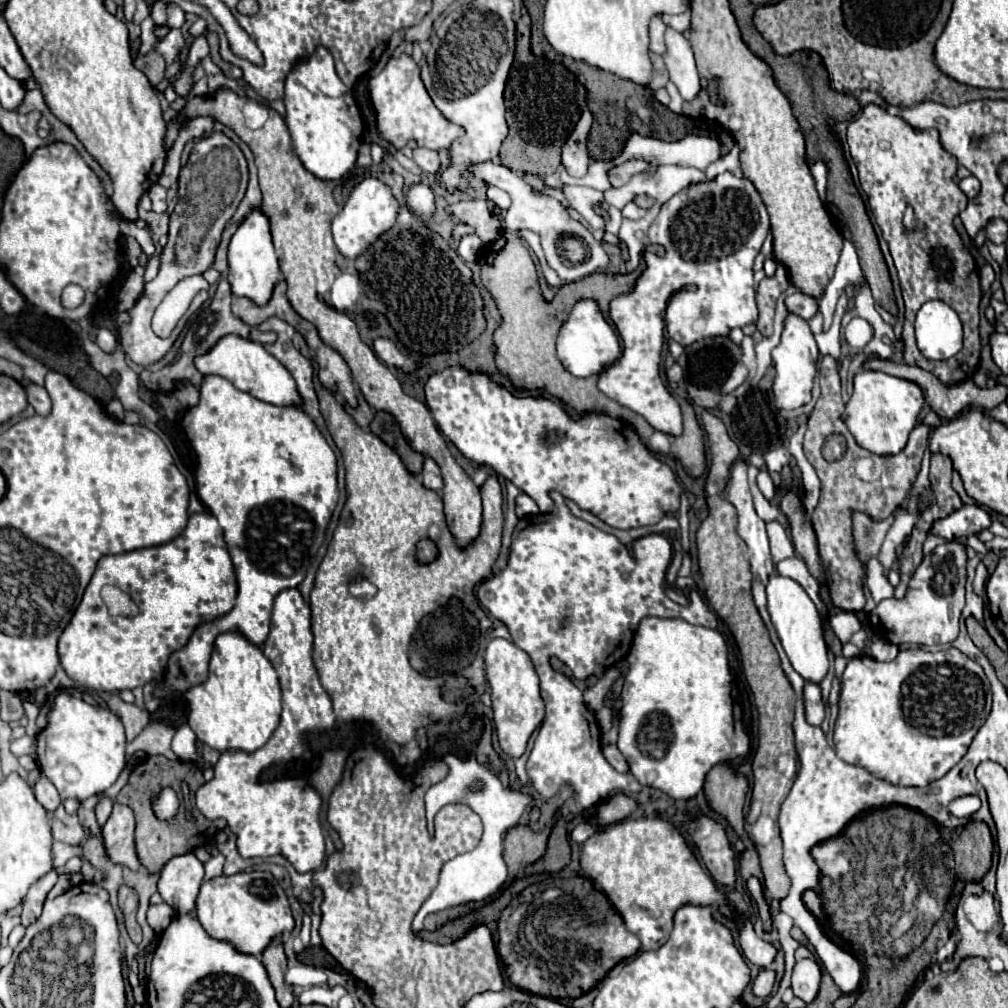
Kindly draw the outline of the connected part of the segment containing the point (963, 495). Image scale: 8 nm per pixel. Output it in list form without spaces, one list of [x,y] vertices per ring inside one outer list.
[[[954,471],[952,474],[952,486],[955,489],[955,491],[960,496],[962,502],[964,504],[975,504],[975,500],[969,497],[964,489],[963,482],[960,478],[960,475]]]

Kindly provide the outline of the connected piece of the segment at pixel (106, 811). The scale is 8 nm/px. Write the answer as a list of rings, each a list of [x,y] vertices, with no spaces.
[[[99,795],[99,801],[95,805],[95,815],[97,815],[97,823],[99,825],[103,825],[109,819],[111,807],[113,807],[113,801],[109,797],[105,797],[105,795]]]

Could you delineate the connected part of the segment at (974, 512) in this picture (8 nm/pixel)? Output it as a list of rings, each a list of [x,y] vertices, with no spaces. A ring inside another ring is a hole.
[[[963,505],[961,509],[953,511],[953,515],[937,519],[929,535],[937,535],[943,539],[961,539],[961,537],[967,539],[971,535],[981,533],[983,529],[989,529],[989,525],[991,525],[991,515],[983,507]]]

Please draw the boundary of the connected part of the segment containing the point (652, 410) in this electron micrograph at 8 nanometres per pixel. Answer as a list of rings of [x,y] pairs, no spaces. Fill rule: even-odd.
[[[719,175],[711,181],[701,181],[685,187],[667,201],[649,227],[649,239],[654,244],[664,247],[664,256],[645,252],[645,271],[637,277],[633,287],[613,297],[609,303],[609,317],[617,327],[617,333],[621,341],[625,343],[625,351],[621,351],[621,357],[617,363],[613,363],[609,369],[605,369],[599,375],[597,387],[617,403],[629,407],[631,411],[643,415],[649,425],[657,431],[663,431],[667,435],[681,435],[683,431],[683,417],[677,399],[669,393],[669,389],[663,385],[659,377],[659,363],[661,363],[661,349],[665,343],[663,329],[667,327],[667,333],[673,341],[681,343],[683,347],[695,343],[703,337],[717,337],[727,335],[733,327],[743,327],[747,323],[757,321],[757,305],[755,305],[755,287],[753,287],[753,259],[761,251],[761,245],[769,233],[769,215],[765,209],[765,203],[761,201],[759,191],[753,187],[749,179],[735,179],[733,175]],[[687,285],[695,285],[702,289],[683,289]]]

